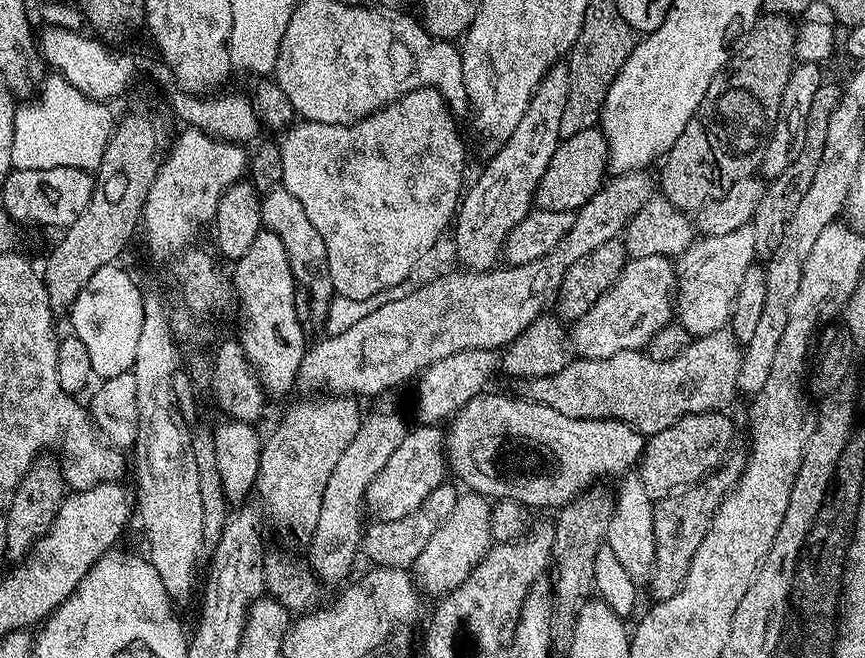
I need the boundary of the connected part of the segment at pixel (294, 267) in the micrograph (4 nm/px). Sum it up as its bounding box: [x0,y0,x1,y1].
[260,186,333,321]

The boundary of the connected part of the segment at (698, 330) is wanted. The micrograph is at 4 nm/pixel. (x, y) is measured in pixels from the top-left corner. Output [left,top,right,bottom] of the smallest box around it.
[674,224,756,338]

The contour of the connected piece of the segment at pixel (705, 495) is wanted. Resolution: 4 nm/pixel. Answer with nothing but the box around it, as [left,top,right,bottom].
[650,452,748,601]

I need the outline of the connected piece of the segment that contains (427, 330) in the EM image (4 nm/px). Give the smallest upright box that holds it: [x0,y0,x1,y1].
[299,171,654,398]

